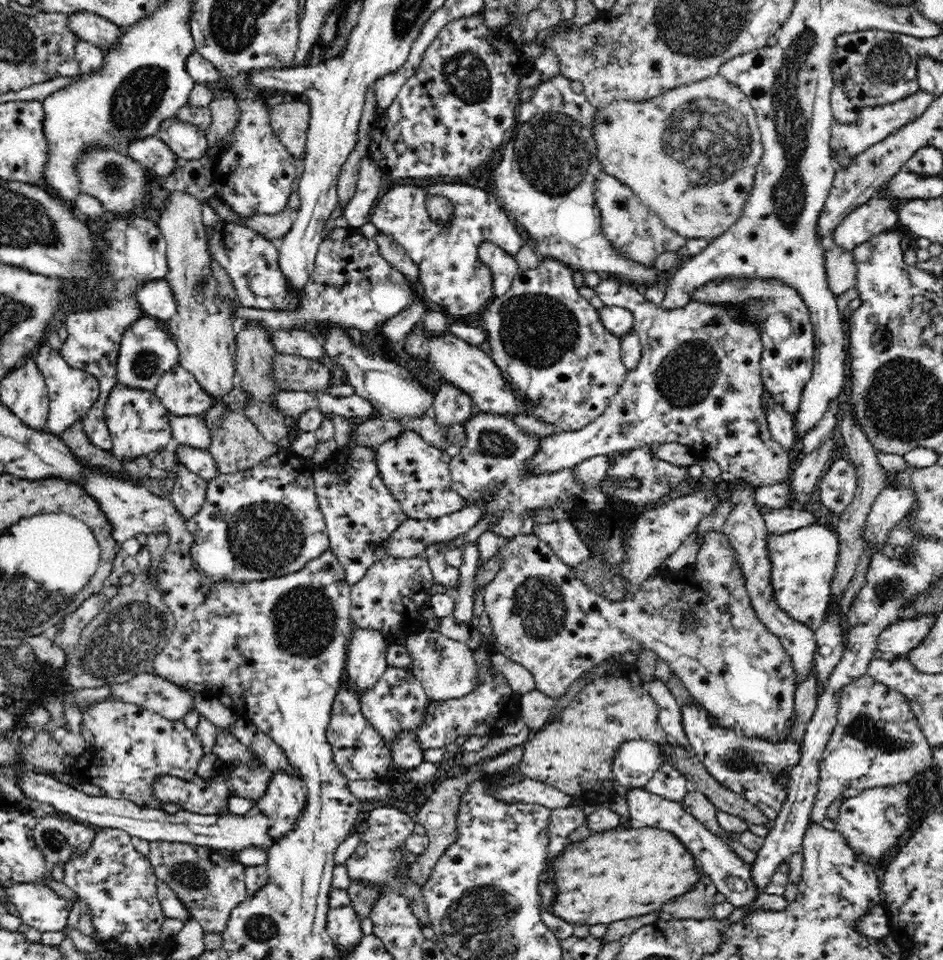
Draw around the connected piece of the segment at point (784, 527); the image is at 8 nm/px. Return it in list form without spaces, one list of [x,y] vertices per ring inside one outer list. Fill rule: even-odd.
[[[758,503],[755,504],[759,513],[765,520],[767,531],[772,534],[784,534],[784,532],[790,532],[790,530],[796,530],[803,526],[810,526],[814,524],[816,517],[804,509],[792,509],[792,507],[786,507],[781,509],[766,509],[760,507]]]

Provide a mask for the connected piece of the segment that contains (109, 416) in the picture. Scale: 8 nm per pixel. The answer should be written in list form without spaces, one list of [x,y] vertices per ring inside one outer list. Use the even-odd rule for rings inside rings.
[[[117,382],[109,392],[104,406],[105,426],[108,427],[113,442],[111,453],[121,462],[130,462],[138,456],[149,456],[168,446],[173,437],[170,428],[168,409],[160,403],[155,391],[132,388]]]

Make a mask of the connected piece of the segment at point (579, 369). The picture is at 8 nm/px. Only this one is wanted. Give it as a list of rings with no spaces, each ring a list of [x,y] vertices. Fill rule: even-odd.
[[[543,258],[534,269],[516,273],[512,286],[502,296],[494,296],[483,311],[487,319],[490,357],[512,395],[525,408],[534,400],[532,416],[556,424],[564,432],[574,432],[596,420],[608,408],[629,373],[621,359],[621,337],[604,328],[599,312],[576,290],[573,272],[556,260]]]

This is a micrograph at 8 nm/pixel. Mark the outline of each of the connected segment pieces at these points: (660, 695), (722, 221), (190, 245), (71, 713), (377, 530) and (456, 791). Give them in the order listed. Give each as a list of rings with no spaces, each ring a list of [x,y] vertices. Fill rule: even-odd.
[[[660,679],[652,680],[647,684],[650,695],[654,698],[656,704],[658,704],[658,723],[663,728],[668,736],[668,741],[674,741],[674,743],[681,747],[690,746],[689,740],[684,740],[684,728],[680,728],[680,706],[677,704],[675,697],[670,692],[669,688]]]
[[[718,74],[708,77],[706,80],[698,80],[692,84],[669,89],[664,94],[654,96],[650,100],[613,99],[601,107],[596,107],[593,114],[590,132],[593,132],[593,141],[597,150],[596,160],[598,164],[601,164],[601,170],[614,179],[620,180],[625,187],[630,188],[638,200],[643,202],[654,214],[657,214],[668,228],[686,238],[705,238],[710,241],[720,237],[730,225],[736,222],[741,215],[741,209],[744,208],[745,198],[748,198],[750,190],[753,188],[756,165],[760,163],[763,152],[755,112],[740,88],[733,86]]]
[[[171,192],[171,194],[170,204],[166,206],[160,220],[156,221],[167,242],[168,274],[166,274],[164,280],[168,283],[169,290],[172,291],[173,302],[178,304],[178,312],[175,312],[172,318],[165,322],[165,329],[168,333],[174,334],[173,341],[177,344],[179,350],[180,366],[191,372],[208,396],[214,399],[214,405],[203,414],[205,423],[210,430],[217,425],[218,421],[222,420],[222,416],[226,412],[230,412],[226,410],[220,400],[229,394],[232,386],[237,384],[238,381],[235,372],[235,336],[237,328],[234,322],[235,312],[238,308],[231,300],[227,302],[225,298],[217,296],[217,282],[212,274],[213,254],[211,254],[209,248],[208,235],[202,218],[204,206],[194,196],[189,196],[184,192]]]
[[[105,684],[94,688],[82,688],[72,692],[64,692],[64,714],[67,720],[67,730],[74,733],[81,732],[83,712],[95,702],[104,701],[111,695],[114,685]]]
[[[349,421],[352,428],[350,442],[315,470],[313,480],[325,518],[329,548],[338,555],[345,570],[345,581],[352,586],[362,580],[370,564],[388,558],[386,547],[376,547],[375,544],[389,537],[409,516],[385,486],[380,471],[376,470],[376,462],[373,462],[376,450],[358,443],[354,438],[354,429],[360,421]],[[372,543],[374,546],[371,546]]]
[[[477,769],[475,772],[466,770],[462,775],[447,778],[446,780],[438,784],[438,786],[436,785],[434,787],[434,792],[432,792],[432,795],[428,797],[426,802],[424,802],[424,804],[422,804],[422,806],[419,806],[419,808],[417,809],[414,820],[416,820],[416,823],[422,824],[422,826],[424,826],[426,835],[429,838],[429,844],[428,847],[416,857],[414,862],[408,864],[407,875],[414,883],[422,886],[426,881],[429,880],[433,865],[436,864],[437,860],[440,860],[440,856],[442,853],[444,853],[444,850],[448,848],[448,846],[452,844],[454,840],[456,840],[456,818],[460,808],[460,797],[463,794],[466,794],[466,791],[468,790],[468,787],[472,784],[472,782],[480,778],[486,778],[481,777],[484,773],[485,772],[480,771],[479,769]]]

